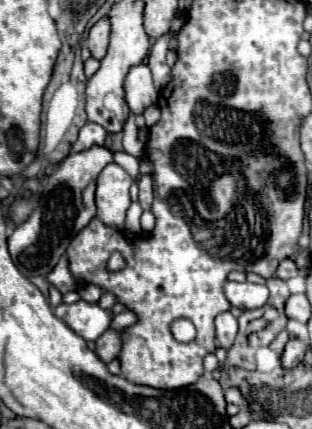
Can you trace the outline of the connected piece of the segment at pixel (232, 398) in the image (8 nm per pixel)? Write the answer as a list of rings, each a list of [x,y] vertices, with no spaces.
[[[231,387],[225,391],[225,399],[227,399],[228,404],[241,405],[241,407],[249,407],[247,399],[243,397],[243,393],[237,389],[237,387]]]

